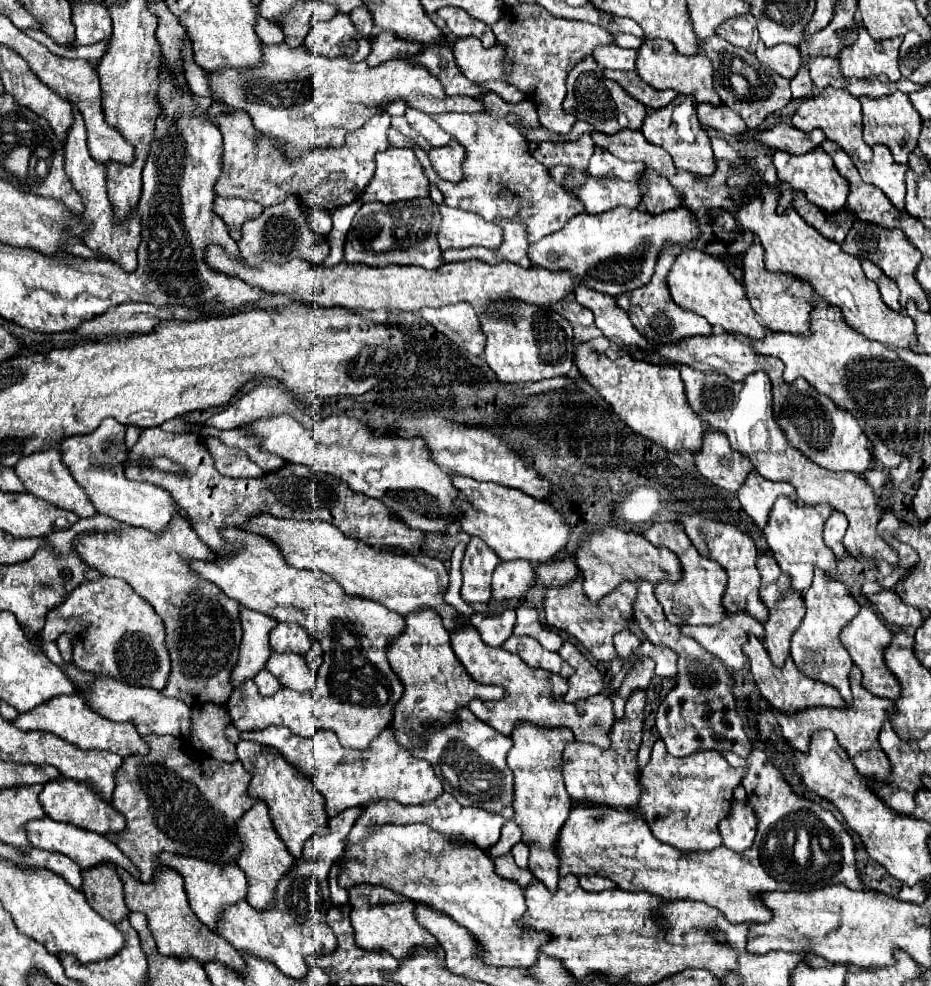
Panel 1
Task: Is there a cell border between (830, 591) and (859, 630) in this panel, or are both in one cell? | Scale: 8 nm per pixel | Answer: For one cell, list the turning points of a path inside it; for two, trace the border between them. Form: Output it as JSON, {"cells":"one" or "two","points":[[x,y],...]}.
{"cells":"two","points":[[855,667],[855,663],[849,651],[845,648],[841,636],[843,628],[846,628],[854,621],[855,616],[859,615],[860,606]]}

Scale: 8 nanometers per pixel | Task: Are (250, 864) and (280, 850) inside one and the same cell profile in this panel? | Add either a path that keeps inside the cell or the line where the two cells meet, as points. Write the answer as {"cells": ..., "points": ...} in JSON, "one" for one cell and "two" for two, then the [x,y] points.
{"cells":"one","points":[[265,849]]}

